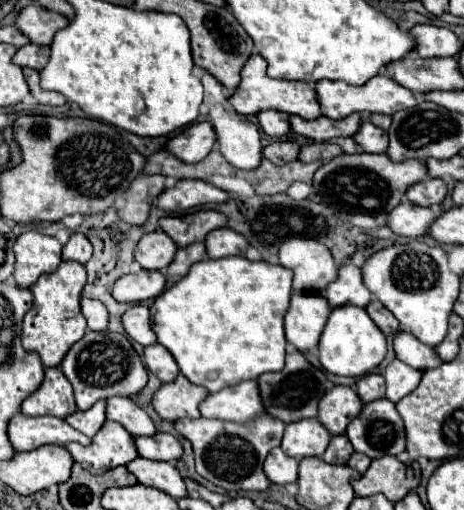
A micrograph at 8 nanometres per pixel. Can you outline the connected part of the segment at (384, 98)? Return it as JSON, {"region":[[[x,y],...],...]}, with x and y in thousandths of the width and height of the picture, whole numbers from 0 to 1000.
{"region":[[[813,147],[800,159],[791,159],[782,171],[748,167],[739,159],[688,159],[688,163],[679,163],[679,178],[683,178],[683,194],[692,202],[692,218],[709,233],[739,233],[756,222],[782,222],[782,218],[847,225],[860,214],[886,214],[899,206],[894,186],[881,175],[851,163],[834,147]]]}

